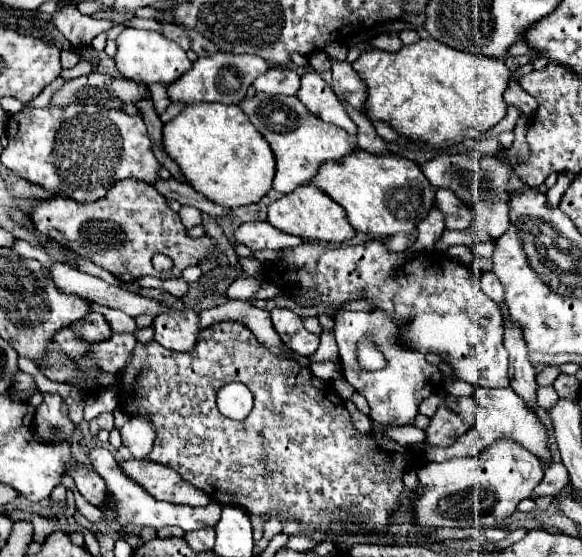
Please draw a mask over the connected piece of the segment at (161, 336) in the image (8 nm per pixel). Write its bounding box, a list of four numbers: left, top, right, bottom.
[154,301,198,351]

